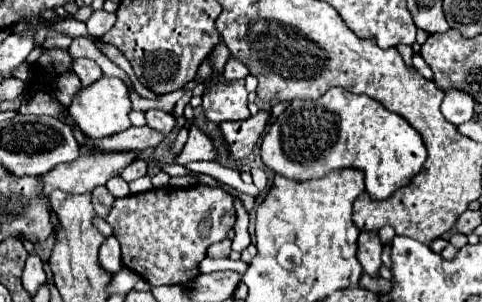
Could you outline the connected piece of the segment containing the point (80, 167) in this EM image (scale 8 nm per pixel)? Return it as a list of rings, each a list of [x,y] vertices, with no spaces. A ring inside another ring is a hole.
[[[137,151],[129,153],[91,153],[81,155],[71,163],[57,165],[45,175],[39,175],[43,185],[43,197],[49,199],[51,191],[59,189],[69,195],[91,193],[97,185],[105,185],[137,157]]]

